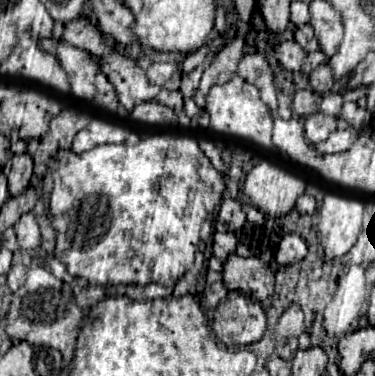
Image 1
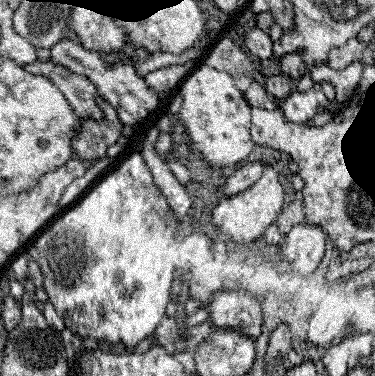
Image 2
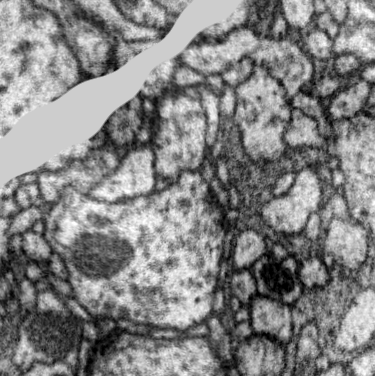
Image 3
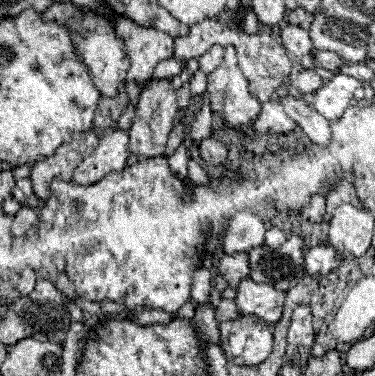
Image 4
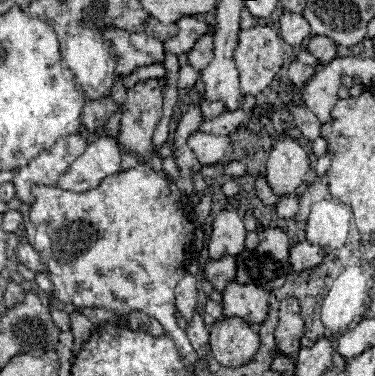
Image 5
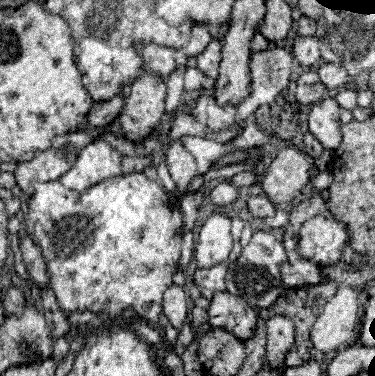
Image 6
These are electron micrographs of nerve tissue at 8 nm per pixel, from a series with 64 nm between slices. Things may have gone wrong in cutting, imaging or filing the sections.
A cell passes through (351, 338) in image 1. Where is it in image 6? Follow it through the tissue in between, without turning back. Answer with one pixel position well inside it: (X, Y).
(356, 359)

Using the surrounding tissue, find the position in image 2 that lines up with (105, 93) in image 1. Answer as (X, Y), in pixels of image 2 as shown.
(102, 109)

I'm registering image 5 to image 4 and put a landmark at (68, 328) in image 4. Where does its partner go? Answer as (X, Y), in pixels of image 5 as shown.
(58, 341)

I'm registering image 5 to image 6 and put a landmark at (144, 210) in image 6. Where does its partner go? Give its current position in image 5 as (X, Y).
(148, 205)

